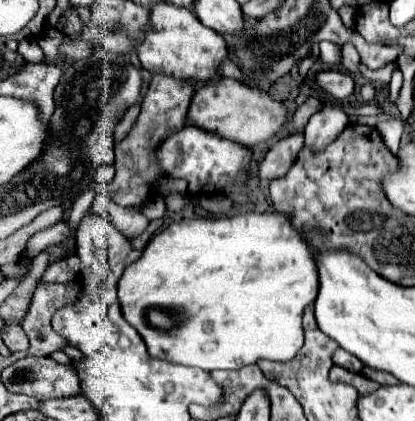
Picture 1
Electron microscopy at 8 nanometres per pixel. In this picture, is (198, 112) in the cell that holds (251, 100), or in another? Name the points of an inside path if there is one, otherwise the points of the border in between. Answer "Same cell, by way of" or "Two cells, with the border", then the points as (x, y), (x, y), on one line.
Same cell, by way of (224, 109)

